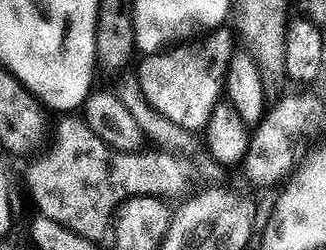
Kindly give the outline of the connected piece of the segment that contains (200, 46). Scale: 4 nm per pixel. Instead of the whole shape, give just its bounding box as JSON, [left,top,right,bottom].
[136,27,236,130]

